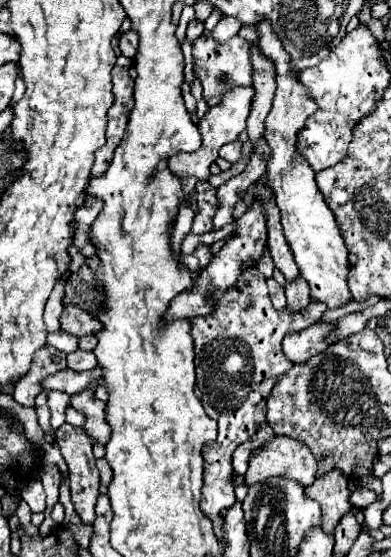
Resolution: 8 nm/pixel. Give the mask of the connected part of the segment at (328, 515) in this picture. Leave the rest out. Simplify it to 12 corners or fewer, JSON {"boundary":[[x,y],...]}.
{"boundary":[[338,468],[304,492],[320,504],[324,532],[352,510]]}

